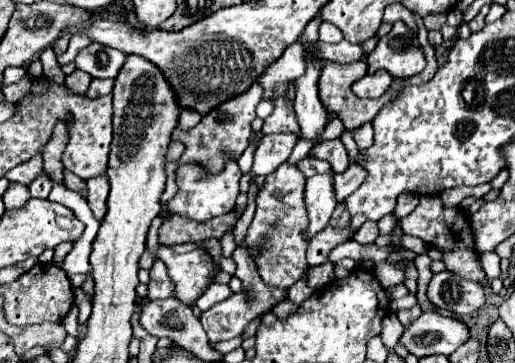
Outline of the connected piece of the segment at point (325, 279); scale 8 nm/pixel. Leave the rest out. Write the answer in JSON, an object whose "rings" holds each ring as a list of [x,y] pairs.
{"rings":[[[326,262],[322,266],[316,266],[316,268],[310,268],[306,272],[306,280],[308,280],[308,286],[312,290],[318,290],[322,286],[326,286],[328,282],[334,280],[334,264],[332,262]]]}

